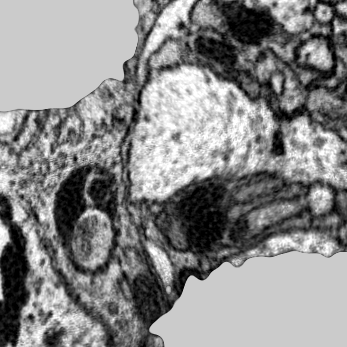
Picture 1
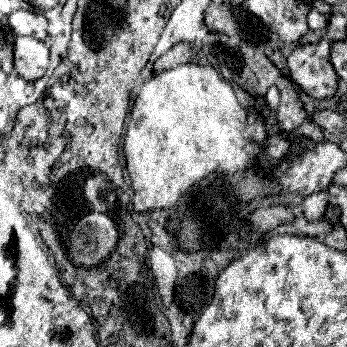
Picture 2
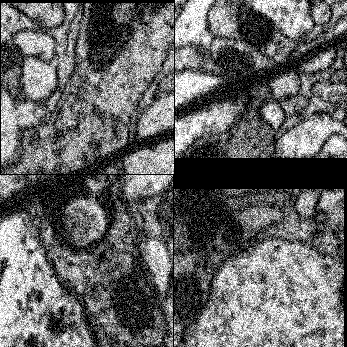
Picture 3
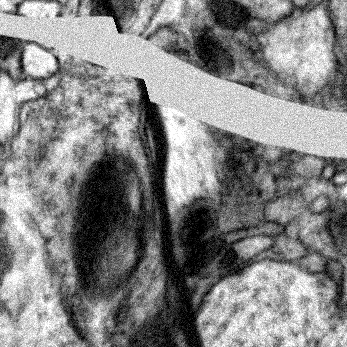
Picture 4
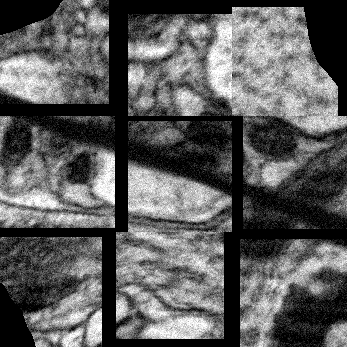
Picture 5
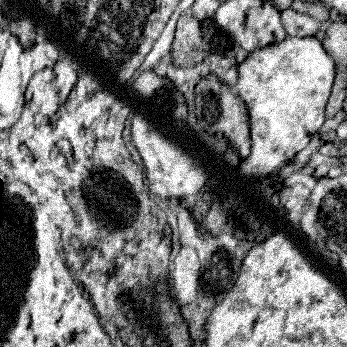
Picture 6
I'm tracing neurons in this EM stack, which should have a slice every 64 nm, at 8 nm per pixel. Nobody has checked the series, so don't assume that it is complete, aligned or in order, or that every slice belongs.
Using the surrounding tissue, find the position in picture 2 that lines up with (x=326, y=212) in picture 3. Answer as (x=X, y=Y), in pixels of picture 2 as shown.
(x=335, y=210)

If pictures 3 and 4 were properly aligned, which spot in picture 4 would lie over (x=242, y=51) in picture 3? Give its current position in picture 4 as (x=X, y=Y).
(x=219, y=37)

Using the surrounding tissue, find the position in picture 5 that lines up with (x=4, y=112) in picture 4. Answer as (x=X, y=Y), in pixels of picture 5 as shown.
(x=184, y=325)

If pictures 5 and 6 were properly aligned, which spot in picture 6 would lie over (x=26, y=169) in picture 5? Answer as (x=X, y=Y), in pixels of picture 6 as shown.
(x=195, y=41)

